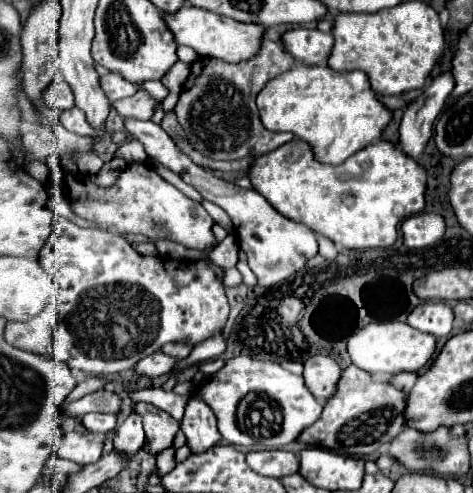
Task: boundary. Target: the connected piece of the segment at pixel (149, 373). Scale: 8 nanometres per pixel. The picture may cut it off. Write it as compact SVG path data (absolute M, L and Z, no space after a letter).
M155 352L143 360L137 362L135 366L135 374L137 376L147 376L147 378L157 378L163 376L167 372L171 372L171 368L177 364L175 358L163 354L163 352Z

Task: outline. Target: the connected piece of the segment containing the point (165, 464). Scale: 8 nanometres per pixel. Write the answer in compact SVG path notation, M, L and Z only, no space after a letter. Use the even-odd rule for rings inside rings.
M171 446L171 448L167 448L165 452L161 452L157 456L157 472L159 472L159 476L163 476L163 472L171 470L175 464L177 464L175 462L175 448Z

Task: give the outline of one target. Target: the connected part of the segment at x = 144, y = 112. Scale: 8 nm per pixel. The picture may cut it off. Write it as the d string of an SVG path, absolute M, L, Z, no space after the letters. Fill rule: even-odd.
M139 88L137 94L133 94L131 98L125 98L125 100L119 100L119 102L113 102L111 104L121 116L133 116L133 118L151 118L153 116L153 110L157 106L157 102L145 92Z

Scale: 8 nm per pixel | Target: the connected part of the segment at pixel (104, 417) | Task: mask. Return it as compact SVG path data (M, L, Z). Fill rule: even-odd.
M91 412L81 416L81 424L89 432L111 432L117 424L117 418L113 414L101 414L101 412Z

